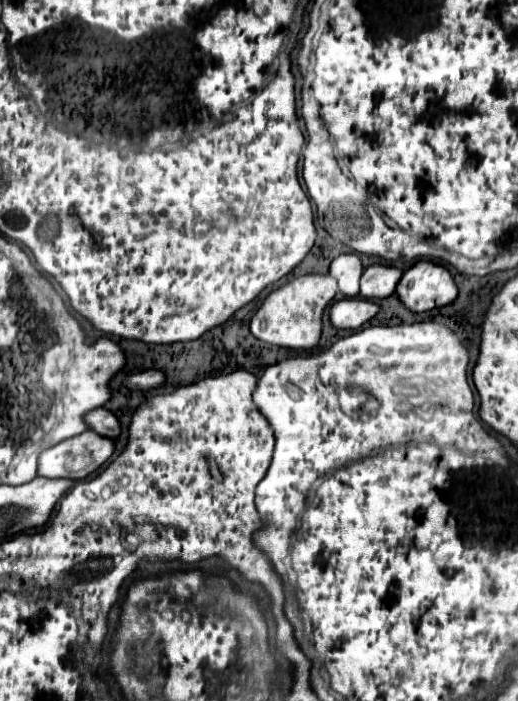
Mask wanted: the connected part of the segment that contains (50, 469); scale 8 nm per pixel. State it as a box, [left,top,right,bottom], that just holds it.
[37,431,115,481]

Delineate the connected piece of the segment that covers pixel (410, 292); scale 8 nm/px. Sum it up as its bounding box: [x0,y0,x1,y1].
[397,261,457,313]

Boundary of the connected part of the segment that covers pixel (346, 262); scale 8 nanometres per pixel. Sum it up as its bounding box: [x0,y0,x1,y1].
[329,253,363,297]

